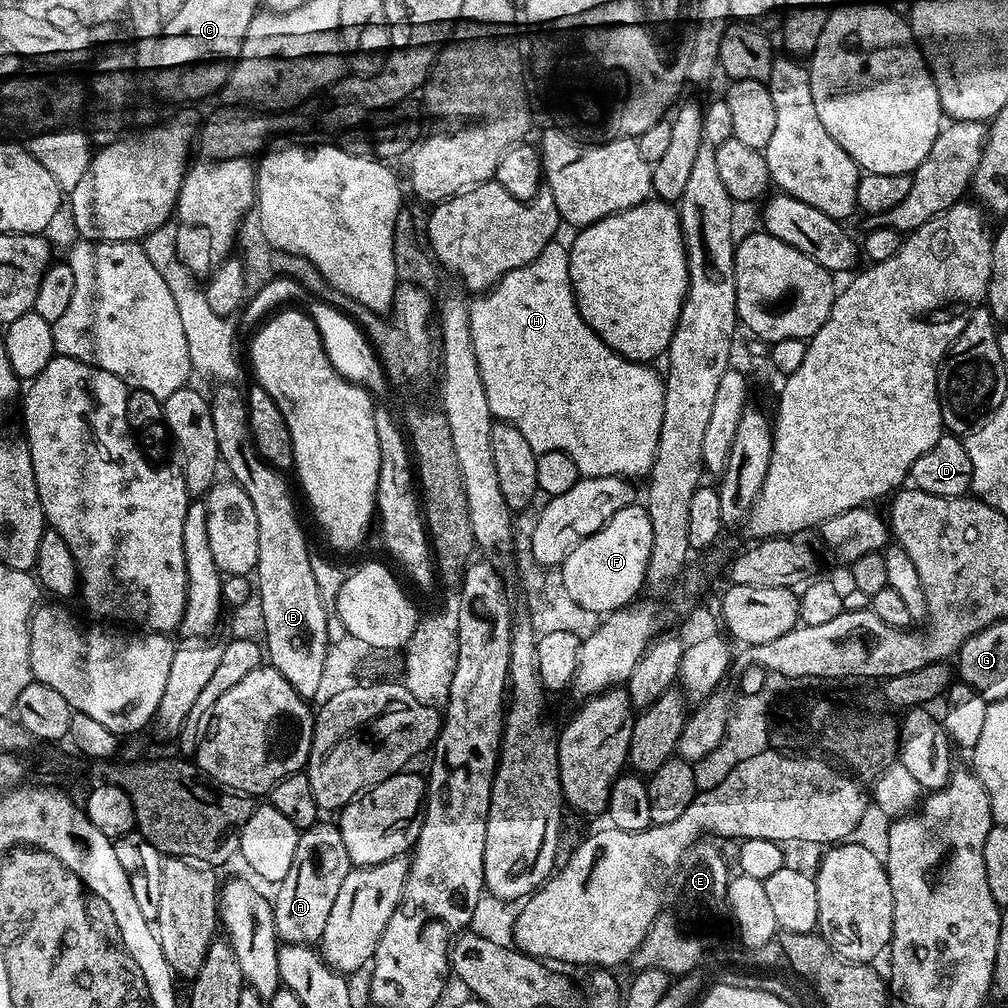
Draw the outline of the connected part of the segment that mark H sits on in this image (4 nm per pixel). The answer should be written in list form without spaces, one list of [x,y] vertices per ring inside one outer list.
[[[560,242],[547,244],[538,254],[538,258],[531,260],[526,266],[518,270],[510,270],[494,288],[477,295],[476,301],[468,304],[468,317],[470,318],[470,338],[474,342],[474,358],[478,358],[478,370],[482,374],[482,386],[486,390],[486,402],[490,402],[490,410],[497,421],[512,424],[526,437],[526,442],[536,453],[558,450],[562,454],[570,454],[574,458],[574,466],[578,466],[581,477],[585,476],[623,476],[625,478],[647,477],[652,470],[652,463],[658,450],[658,434],[662,434],[662,410],[664,409],[664,382],[665,377],[660,376],[652,369],[653,365],[639,360],[627,360],[619,356],[588,323],[576,305],[576,293],[572,290],[570,282],[570,262],[568,261],[568,248]]]

